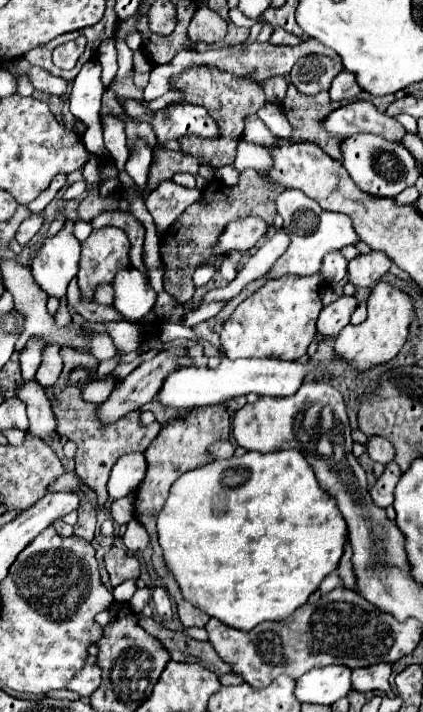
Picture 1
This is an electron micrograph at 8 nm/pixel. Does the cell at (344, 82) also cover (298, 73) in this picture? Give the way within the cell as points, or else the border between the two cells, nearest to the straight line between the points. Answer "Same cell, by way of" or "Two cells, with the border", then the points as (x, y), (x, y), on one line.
Two cells, with the border (328, 91), (331, 88), (331, 83), (333, 82), (333, 79), (335, 79), (335, 77), (343, 69)

